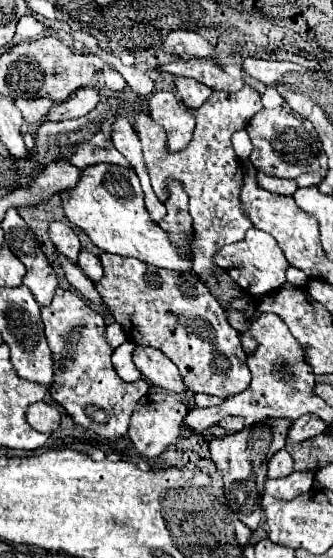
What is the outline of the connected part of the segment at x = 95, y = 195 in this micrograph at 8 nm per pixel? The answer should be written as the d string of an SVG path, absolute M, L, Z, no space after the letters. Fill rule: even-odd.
M112 163L90 165L82 171L76 187L62 191L60 197L68 220L88 233L100 251L136 257L148 265L172 271L188 271L192 267L192 259L180 257L166 231L150 219L144 207L140 179L132 169Z

